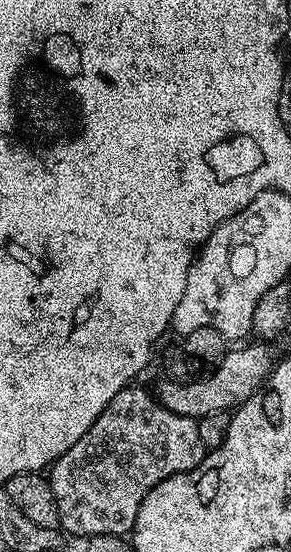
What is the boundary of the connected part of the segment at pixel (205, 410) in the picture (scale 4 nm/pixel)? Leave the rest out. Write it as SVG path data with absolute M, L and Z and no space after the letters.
M256 345L260 346L244 346L241 350L229 349L224 359L217 366L211 367L205 373L208 375L198 379L197 382L164 380L160 390L158 389L160 403L178 416L197 420L219 410L235 411L237 406L241 406L246 400L250 400L250 396L256 394L256 391L268 381L268 375L272 373L274 357L272 358L271 352L264 347L267 345Z

